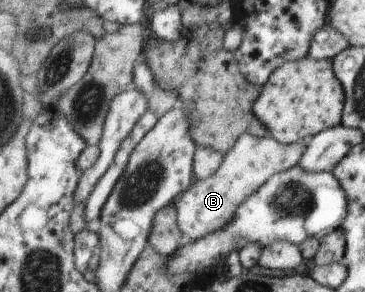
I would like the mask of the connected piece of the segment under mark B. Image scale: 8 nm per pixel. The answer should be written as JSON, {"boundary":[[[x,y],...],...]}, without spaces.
{"boundary":[[[241,135],[233,149],[225,153],[224,162],[217,173],[204,180],[195,180],[187,191],[175,199],[178,224],[185,240],[194,242],[229,225],[237,217],[239,207],[247,198],[255,194],[275,174],[299,165],[307,149],[308,141],[282,144],[272,135]]]}

